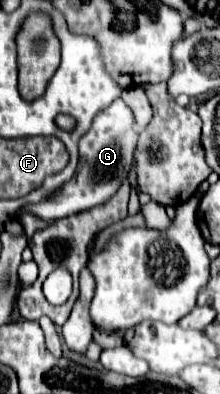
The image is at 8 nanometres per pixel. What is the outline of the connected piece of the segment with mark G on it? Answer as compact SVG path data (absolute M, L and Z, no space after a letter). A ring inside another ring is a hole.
M114 99L104 111L100 111L94 117L92 129L80 139L80 163L76 177L72 177L72 181L68 181L62 189L58 189L52 199L36 205L26 205L26 209L42 219L60 219L72 213L80 213L82 209L90 209L94 205L102 205L104 201L108 201L108 197L112 197L112 193L116 193L120 181L128 177L136 137L138 131L134 129L128 105L124 105L122 99Z

